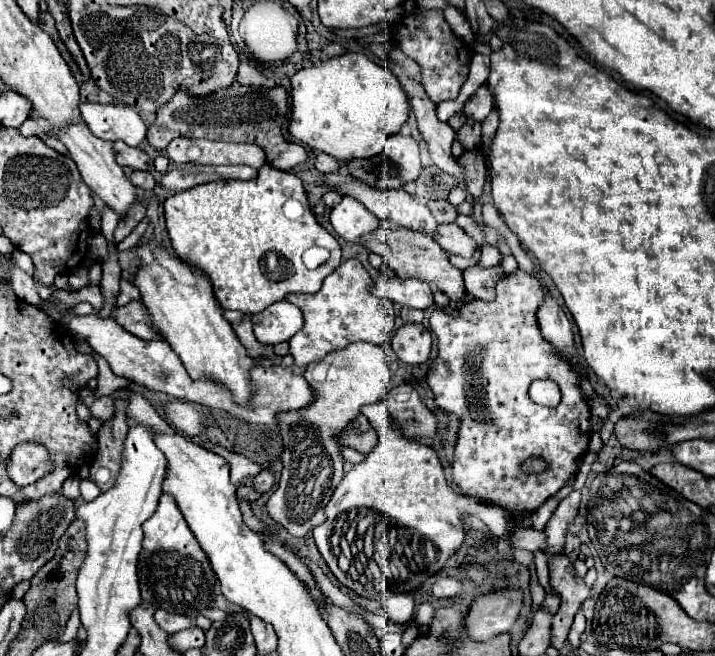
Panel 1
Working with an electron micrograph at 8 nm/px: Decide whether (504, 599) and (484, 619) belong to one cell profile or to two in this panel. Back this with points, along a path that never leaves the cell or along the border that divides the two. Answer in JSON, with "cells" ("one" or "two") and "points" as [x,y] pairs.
{"cells":"one","points":[[490,606]]}

